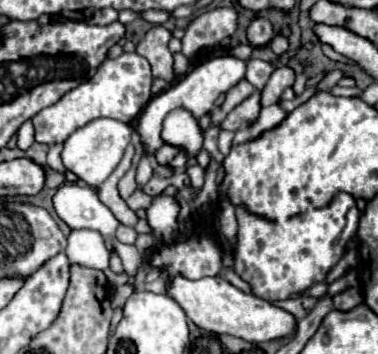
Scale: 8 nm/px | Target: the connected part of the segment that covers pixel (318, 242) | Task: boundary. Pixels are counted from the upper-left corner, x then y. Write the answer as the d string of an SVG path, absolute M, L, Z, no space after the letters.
M340 193L332 199L328 207L290 217L284 223L270 223L258 215L250 215L244 207L236 207L236 219L238 219L238 247L234 257L236 275L250 285L256 297L266 301L284 301L300 297L308 287L312 287L314 283L322 283L326 279L328 271L342 259L348 241L354 237L360 213L354 197Z

